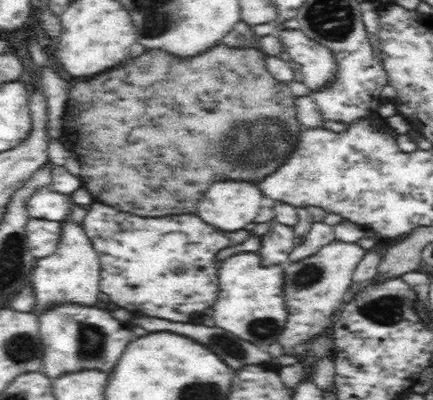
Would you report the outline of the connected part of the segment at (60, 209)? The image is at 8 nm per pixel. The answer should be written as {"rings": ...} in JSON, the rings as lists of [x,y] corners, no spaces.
{"rings":[[[39,186],[26,204],[31,219],[62,222],[71,213],[72,203],[72,196],[55,192],[49,186]]]}

